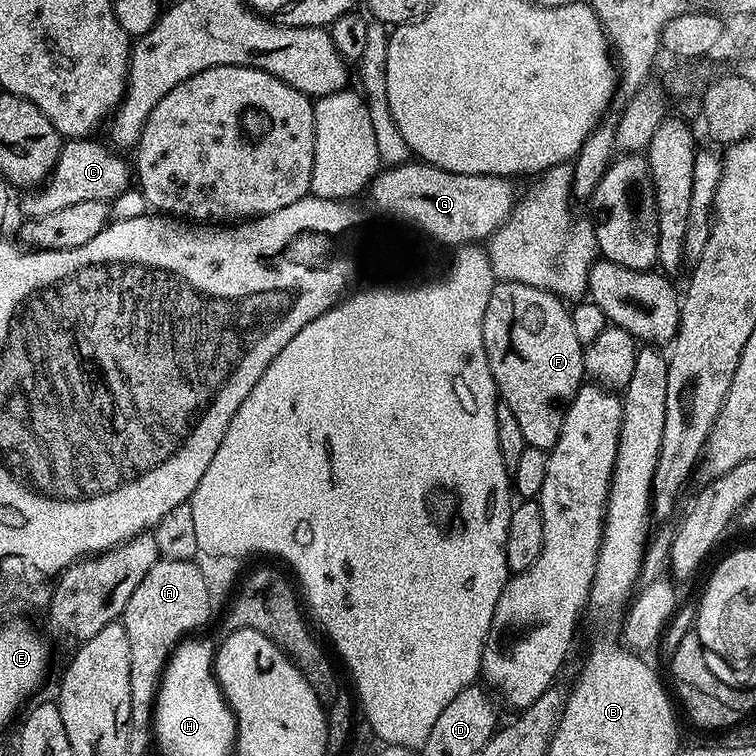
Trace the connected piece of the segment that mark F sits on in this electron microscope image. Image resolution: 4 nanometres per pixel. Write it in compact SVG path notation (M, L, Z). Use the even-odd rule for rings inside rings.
M509 280L499 281L494 286L490 302L486 306L482 338L499 399L510 406L514 419L522 430L522 438L526 438L530 448L552 448L554 442L558 442L558 434L562 434L562 422L568 404L586 380L585 345L580 344L574 334L569 305L553 292Z

